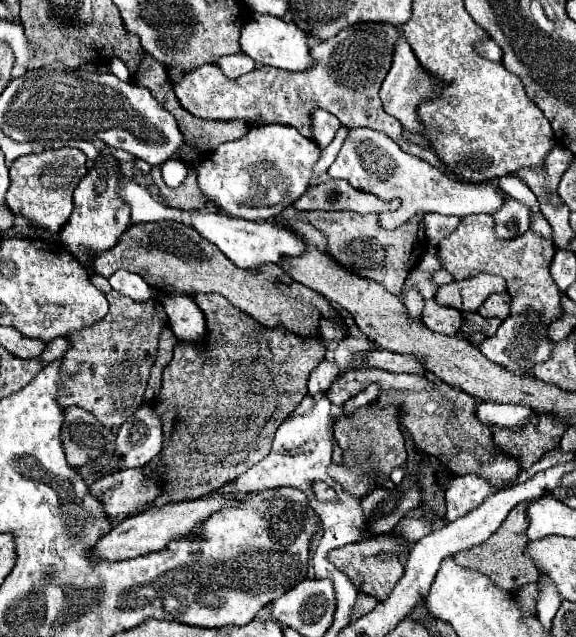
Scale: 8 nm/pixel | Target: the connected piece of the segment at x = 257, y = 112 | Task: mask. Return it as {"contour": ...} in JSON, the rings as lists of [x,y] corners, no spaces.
{"contour":[[[354,24],[338,32],[334,38],[314,46],[314,68],[308,68],[306,72],[286,72],[260,66],[254,68],[254,72],[230,80],[218,72],[214,64],[202,64],[200,68],[192,70],[184,82],[174,88],[174,92],[180,104],[198,118],[244,120],[250,128],[264,124],[284,124],[298,128],[306,138],[312,138],[310,112],[314,112],[314,108],[324,108],[348,128],[366,126],[388,134],[404,152],[414,154],[446,172],[444,164],[438,160],[432,148],[424,150],[406,142],[402,138],[402,124],[382,110],[378,90],[390,70],[392,50],[398,36],[400,28],[390,24]]]}

